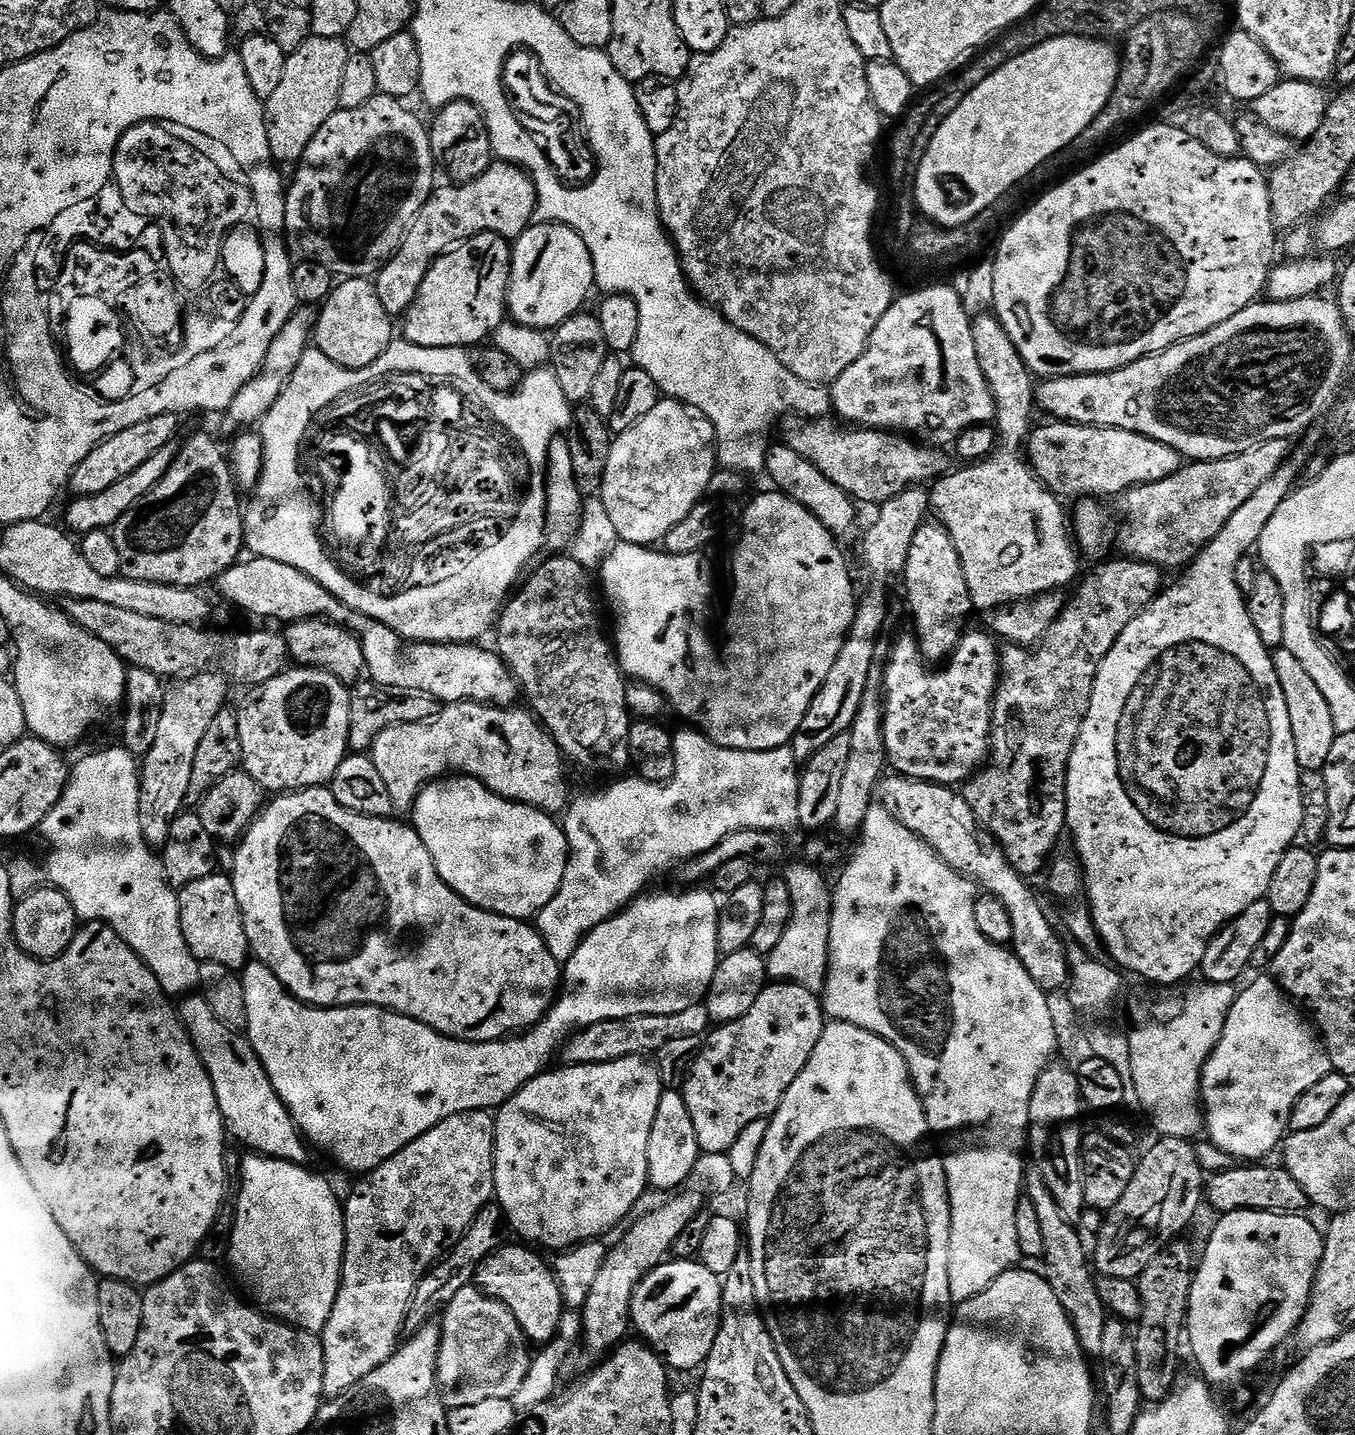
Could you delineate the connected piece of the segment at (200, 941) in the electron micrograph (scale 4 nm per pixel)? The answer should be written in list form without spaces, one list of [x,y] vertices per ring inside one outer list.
[[[220,875],[198,878],[198,882],[190,882],[179,889],[180,925],[186,946],[190,946],[197,960],[240,970],[250,960],[244,915],[238,906],[238,894],[232,885],[231,875]]]

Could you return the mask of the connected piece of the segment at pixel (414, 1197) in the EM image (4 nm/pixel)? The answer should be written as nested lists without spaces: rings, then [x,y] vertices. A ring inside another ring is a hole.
[[[488,1110],[479,1112],[459,1112],[434,1126],[434,1130],[426,1130],[422,1138],[414,1138],[410,1146],[398,1150],[394,1158],[382,1162],[372,1172],[361,1175],[356,1184],[356,1189],[349,1194],[348,1200],[343,1201],[344,1209],[344,1268],[340,1272],[340,1289],[338,1298],[334,1302],[334,1310],[330,1310],[330,1322],[326,1322],[322,1339],[324,1342],[324,1361],[326,1362],[326,1374],[324,1375],[324,1395],[331,1398],[341,1396],[346,1390],[350,1390],[362,1378],[366,1378],[372,1370],[378,1370],[384,1362],[390,1359],[402,1343],[402,1335],[405,1331],[404,1319],[408,1317],[408,1309],[412,1306],[412,1300],[416,1296],[416,1288],[422,1282],[425,1274],[432,1271],[433,1264],[444,1255],[446,1249],[455,1244],[463,1236],[465,1230],[472,1225],[474,1218],[487,1206],[493,1203],[496,1187],[494,1186],[494,1154],[496,1153],[496,1122],[493,1113]]]

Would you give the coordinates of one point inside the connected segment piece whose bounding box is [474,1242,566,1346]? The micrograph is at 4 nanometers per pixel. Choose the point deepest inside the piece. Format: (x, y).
(521, 1279)

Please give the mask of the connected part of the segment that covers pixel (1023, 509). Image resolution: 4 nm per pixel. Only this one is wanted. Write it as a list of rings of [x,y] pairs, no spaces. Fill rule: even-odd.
[[[997,450],[988,459],[973,463],[969,468],[972,468],[969,472],[949,471],[947,476],[939,477],[931,485],[930,508],[935,519],[950,534],[954,550],[958,550],[973,609],[977,613],[984,612],[985,622],[993,623],[991,631],[997,637],[1020,642],[1024,632],[1032,628],[1028,620],[1051,622],[1060,615],[1062,600],[1051,596],[1051,592],[1060,592],[1067,584],[1077,583],[1076,571],[1080,568],[1081,557],[1070,535],[1069,521],[1068,524],[1064,521],[1061,497],[1048,491],[1021,453],[1019,456],[1016,452]]]

